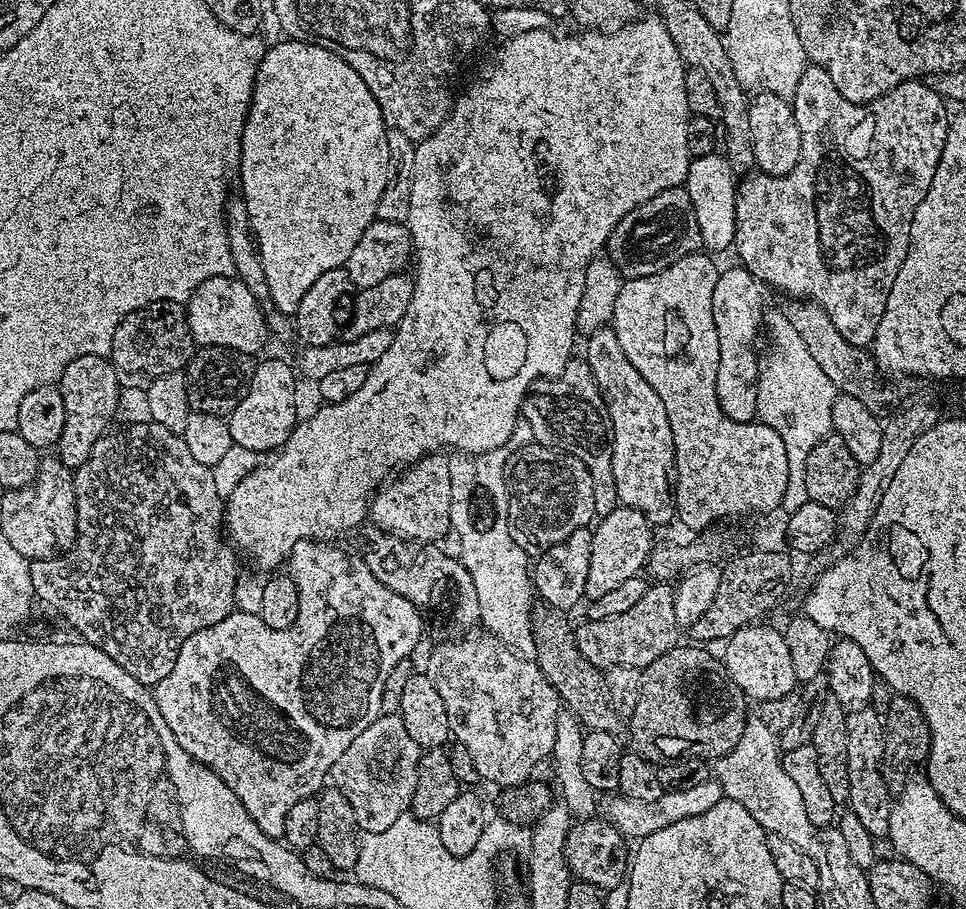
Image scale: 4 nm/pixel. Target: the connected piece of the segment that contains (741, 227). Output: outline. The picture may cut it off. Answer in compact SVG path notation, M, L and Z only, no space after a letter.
M810 66L804 71L802 78L798 78L798 86L794 90L794 94L790 97L790 103L792 105L794 118L798 122L798 130L802 134L802 154L798 158L798 166L794 166L794 170L790 170L790 174L786 174L785 176L748 174L739 181L736 190L736 242L734 245L734 252L737 252L740 256L744 256L748 252L748 220L768 220L768 229L765 230L764 241L760 244L761 250L764 251L765 266L770 268L780 280L785 278L786 270L794 270L792 278L796 281L799 290L805 292L805 294L808 295L805 297L808 297L811 300L811 303L817 304L823 312L830 316L830 322L834 324L835 329L838 330L838 334L842 334L842 338L846 338L846 342L850 342L854 346L868 348L869 345L871 345L872 340L878 334L878 322L882 322L882 314L886 310L886 298L890 294L890 286L894 286L894 278L898 278L898 270L902 270L902 262L908 253L908 247L910 246L910 226L912 225L912 219L914 218L914 210L918 210L922 198L926 198L926 190L930 190L930 186L934 182L934 170L938 170L938 162L942 158L942 146L946 146L946 134L948 133L948 125L950 123L950 112L947 112L947 110L944 109L944 107L946 107L944 97L936 91L931 83L925 82L920 78L902 82L894 90L887 92L885 96L879 96L877 100L871 100L868 104L855 104L846 98L842 98L842 94L838 94L838 90L830 82L830 74L826 74L826 70L822 70L815 66Z

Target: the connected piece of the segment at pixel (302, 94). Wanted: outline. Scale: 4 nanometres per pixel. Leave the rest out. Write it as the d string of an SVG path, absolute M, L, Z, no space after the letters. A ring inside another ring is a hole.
M281 39L281 44L276 44L265 51L260 69L256 71L256 81L252 87L252 101L248 107L248 117L244 123L244 133L240 139L240 162L238 173L240 172L240 188L248 219L254 225L254 239L258 245L260 261L266 270L266 286L270 290L270 298L275 311L284 313L285 316L295 317L298 310L298 302L302 302L302 297L306 295L306 290L310 290L315 280L326 270L343 268L347 265L350 253L354 251L354 246L358 246L358 238L366 234L366 226L370 226L376 219L378 210L378 198L382 198L382 190L386 190L386 182L390 175L390 150L388 149L389 129L384 127L382 110L378 110L378 102L374 102L374 94L370 94L370 86L358 78L358 73L338 54L326 50L317 44L309 44L302 40Z

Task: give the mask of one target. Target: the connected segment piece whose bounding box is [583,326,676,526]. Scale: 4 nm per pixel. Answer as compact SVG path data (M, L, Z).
M611 326L591 333L587 340L583 355L594 374L594 382L598 382L612 423L614 486L618 486L620 504L638 509L653 526L668 524L676 516L674 484L670 479L676 474L676 459L674 434L670 430L670 418L666 418L666 406L662 406L662 398L654 394L650 382L634 370Z

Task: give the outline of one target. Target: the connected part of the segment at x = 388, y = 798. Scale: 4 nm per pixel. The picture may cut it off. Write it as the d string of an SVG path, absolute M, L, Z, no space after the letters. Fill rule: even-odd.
M380 714L377 717L366 730L362 730L362 734L358 734L358 738L354 738L354 742L350 742L350 750L346 750L346 754L334 762L330 773L331 783L350 802L359 831L364 834L390 830L390 826L394 826L394 822L398 822L398 818L411 809L422 751L414 738L410 738L399 714Z

